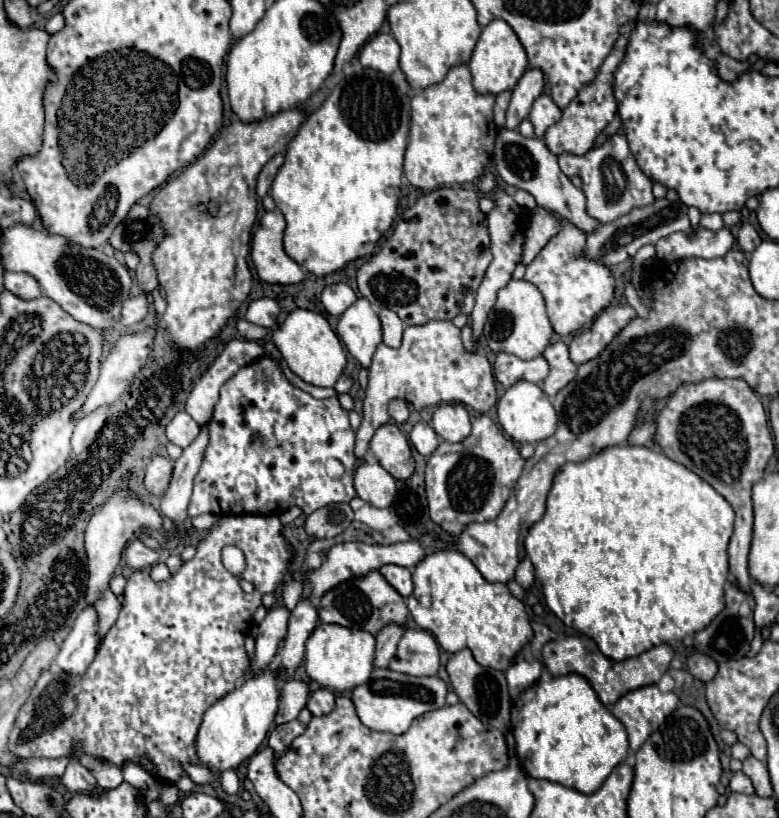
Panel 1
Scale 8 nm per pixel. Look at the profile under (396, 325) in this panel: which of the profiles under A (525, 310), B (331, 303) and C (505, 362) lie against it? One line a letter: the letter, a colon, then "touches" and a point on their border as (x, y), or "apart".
A: apart
B: apart
C: apart

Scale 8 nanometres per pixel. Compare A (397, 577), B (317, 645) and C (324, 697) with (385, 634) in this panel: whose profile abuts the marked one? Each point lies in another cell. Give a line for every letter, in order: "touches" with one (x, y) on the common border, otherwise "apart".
A: apart
B: touches (374, 651)
C: apart

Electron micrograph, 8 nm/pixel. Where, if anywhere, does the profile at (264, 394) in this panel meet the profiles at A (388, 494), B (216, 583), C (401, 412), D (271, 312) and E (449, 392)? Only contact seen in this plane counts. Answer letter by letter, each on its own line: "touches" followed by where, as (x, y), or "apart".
A: touches (352, 480)
B: touches (249, 513)
C: apart
D: apart
E: touches (354, 447)

